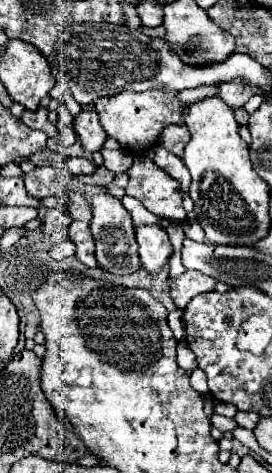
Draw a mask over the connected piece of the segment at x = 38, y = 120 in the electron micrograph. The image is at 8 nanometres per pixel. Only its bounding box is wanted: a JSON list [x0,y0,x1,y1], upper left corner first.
[22,108,58,138]

